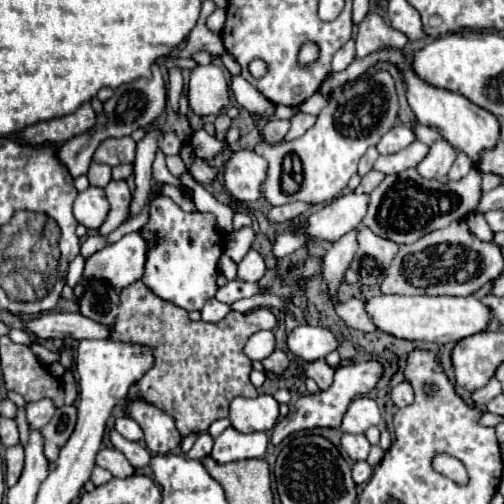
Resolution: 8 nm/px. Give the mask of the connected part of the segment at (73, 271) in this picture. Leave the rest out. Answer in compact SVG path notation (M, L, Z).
M78 255L78 257L70 263L70 269L68 269L68 275L66 275L66 283L68 283L72 289L74 289L76 283L80 281L82 271L84 271L84 257Z

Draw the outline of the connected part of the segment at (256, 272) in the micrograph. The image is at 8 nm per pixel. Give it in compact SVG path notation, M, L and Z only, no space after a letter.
M254 249L248 251L248 255L238 263L238 275L236 281L246 281L246 283L258 283L266 273L266 265L260 253Z

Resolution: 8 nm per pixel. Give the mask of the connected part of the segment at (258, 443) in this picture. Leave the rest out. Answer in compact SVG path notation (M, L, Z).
M228 427L214 441L214 449L210 457L218 463L230 463L238 459L262 457L268 447L266 433L238 433L234 427Z

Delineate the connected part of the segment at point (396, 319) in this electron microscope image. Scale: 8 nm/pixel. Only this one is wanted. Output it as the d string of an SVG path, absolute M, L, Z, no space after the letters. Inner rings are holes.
M376 295L366 301L366 313L376 329L408 341L450 343L470 337L486 329L490 311L474 295L468 297L404 297L404 295Z

